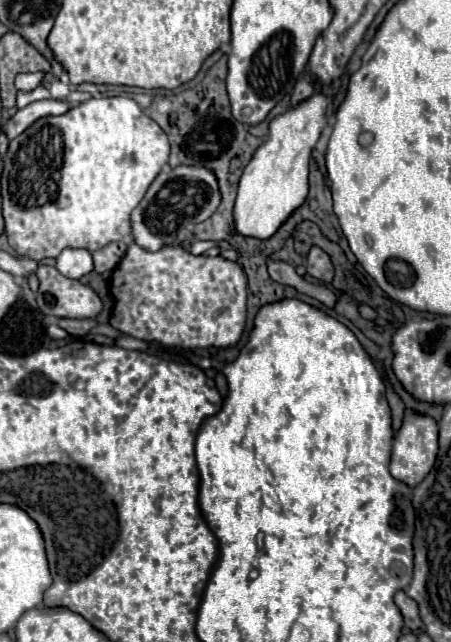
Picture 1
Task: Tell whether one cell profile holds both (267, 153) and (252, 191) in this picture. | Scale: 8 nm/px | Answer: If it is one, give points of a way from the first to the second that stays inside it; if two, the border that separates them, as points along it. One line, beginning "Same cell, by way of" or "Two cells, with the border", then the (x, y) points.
Same cell, by way of (262, 171)

